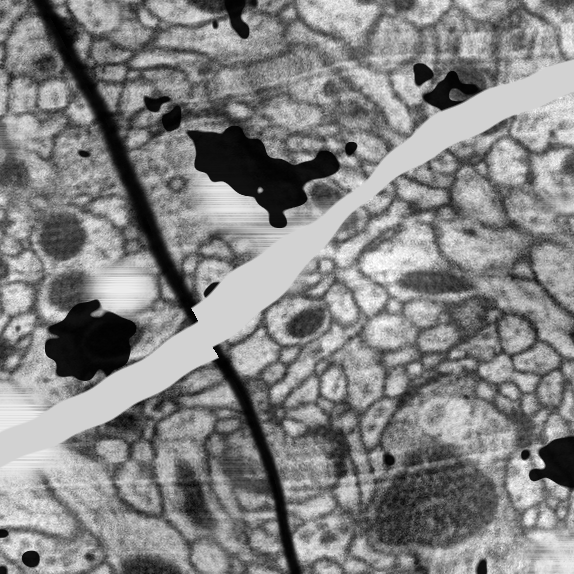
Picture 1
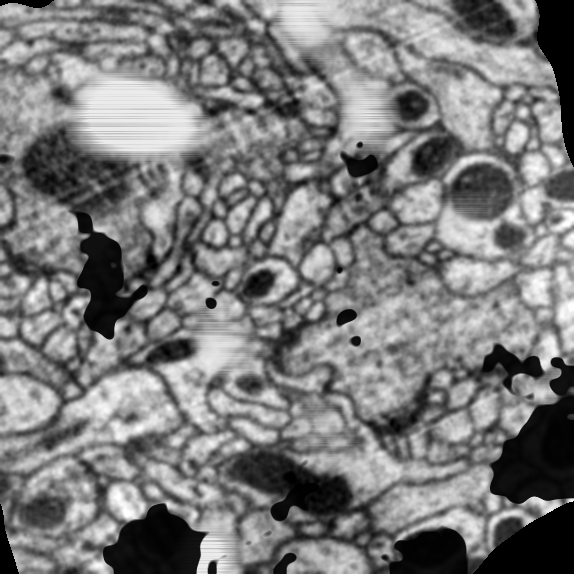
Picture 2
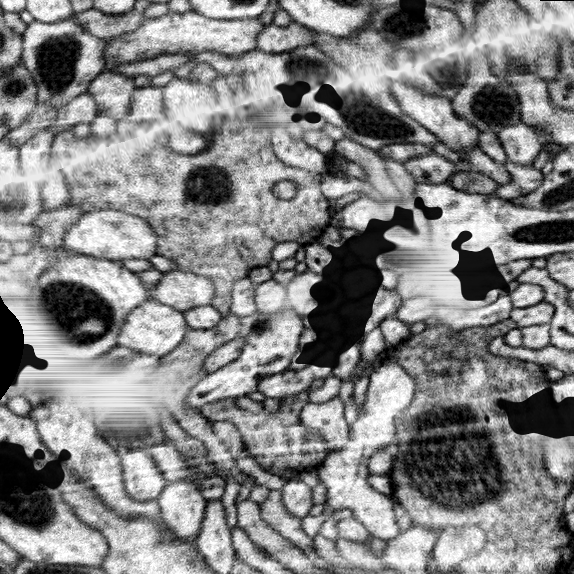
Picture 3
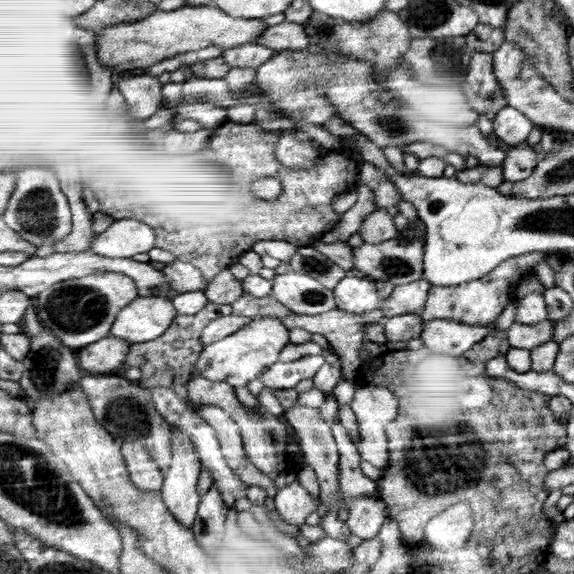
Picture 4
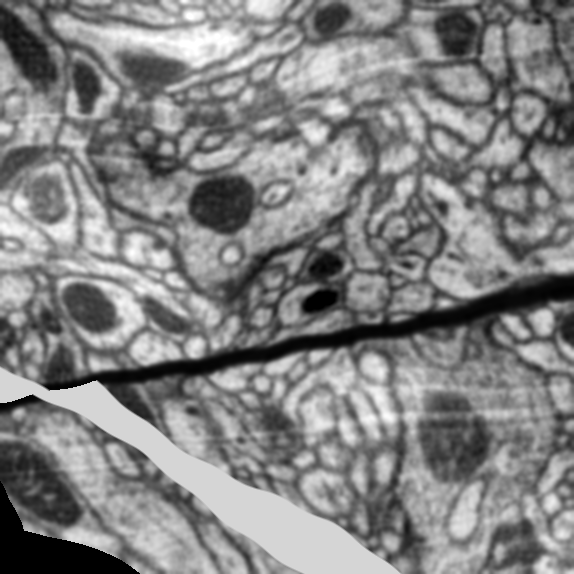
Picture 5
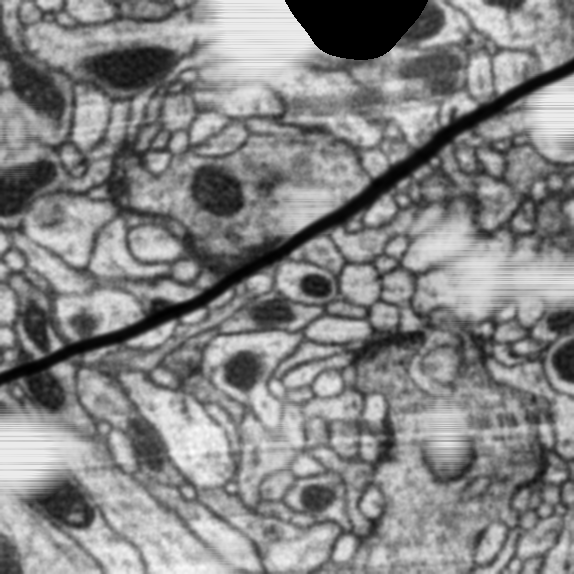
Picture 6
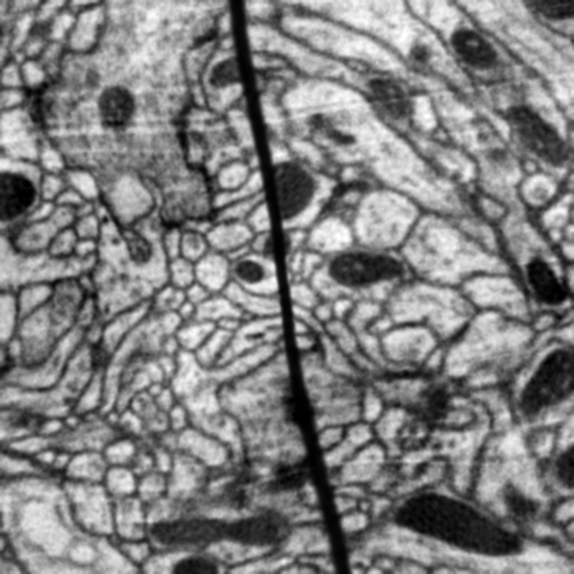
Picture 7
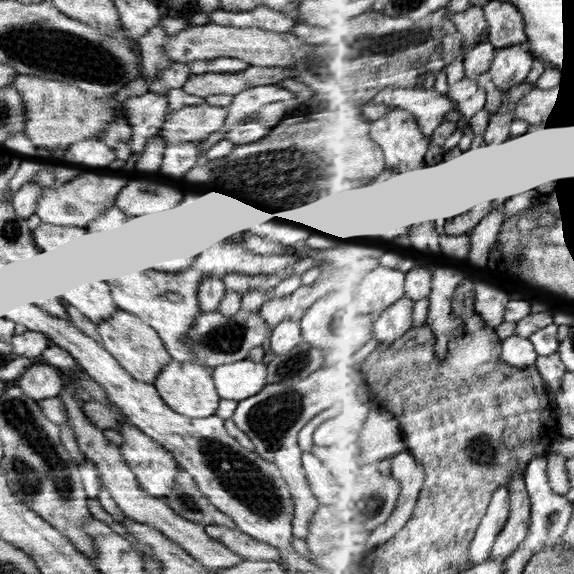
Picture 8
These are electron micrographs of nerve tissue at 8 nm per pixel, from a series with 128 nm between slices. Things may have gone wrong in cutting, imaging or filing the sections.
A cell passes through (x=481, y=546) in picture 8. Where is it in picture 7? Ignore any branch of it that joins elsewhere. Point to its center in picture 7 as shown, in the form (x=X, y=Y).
(x=89, y=23)

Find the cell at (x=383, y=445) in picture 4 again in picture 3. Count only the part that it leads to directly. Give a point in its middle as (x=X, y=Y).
(x=391, y=389)

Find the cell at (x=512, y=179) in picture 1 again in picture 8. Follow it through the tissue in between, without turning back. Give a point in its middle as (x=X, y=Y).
(x=509, y=68)

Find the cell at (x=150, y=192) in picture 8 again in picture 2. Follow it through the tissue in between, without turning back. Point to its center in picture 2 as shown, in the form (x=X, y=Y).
(x=465, y=277)

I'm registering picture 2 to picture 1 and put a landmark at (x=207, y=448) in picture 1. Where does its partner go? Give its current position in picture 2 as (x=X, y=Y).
(x=332, y=111)

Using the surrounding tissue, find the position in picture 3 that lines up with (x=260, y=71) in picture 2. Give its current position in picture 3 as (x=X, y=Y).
(x=246, y=488)

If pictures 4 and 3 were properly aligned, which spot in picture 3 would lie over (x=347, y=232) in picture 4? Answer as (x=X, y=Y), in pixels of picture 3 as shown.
(x=345, y=220)

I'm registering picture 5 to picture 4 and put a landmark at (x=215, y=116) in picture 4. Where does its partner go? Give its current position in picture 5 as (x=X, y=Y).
(x=230, y=136)

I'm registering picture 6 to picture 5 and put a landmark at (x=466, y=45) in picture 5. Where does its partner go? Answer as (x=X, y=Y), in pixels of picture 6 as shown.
(x=454, y=84)

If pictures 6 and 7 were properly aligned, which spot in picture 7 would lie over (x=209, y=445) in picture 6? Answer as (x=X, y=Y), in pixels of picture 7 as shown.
(x=331, y=114)

